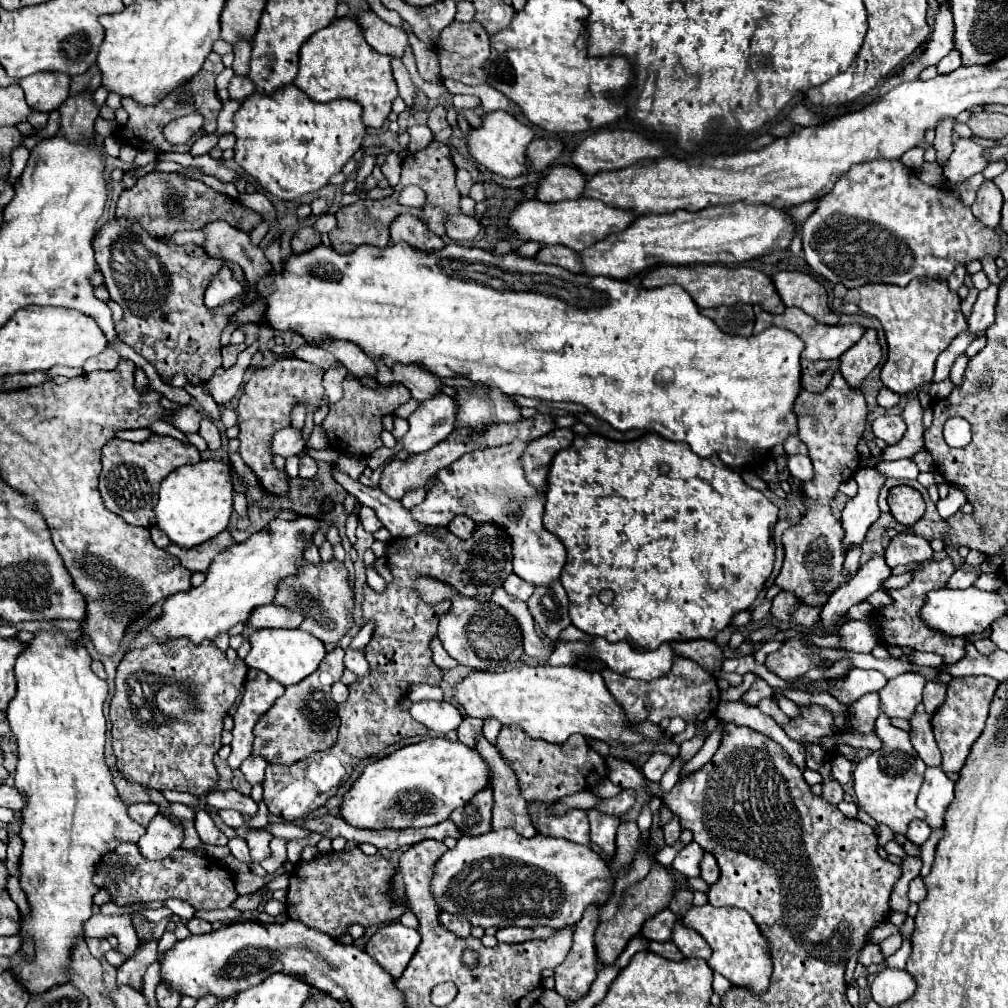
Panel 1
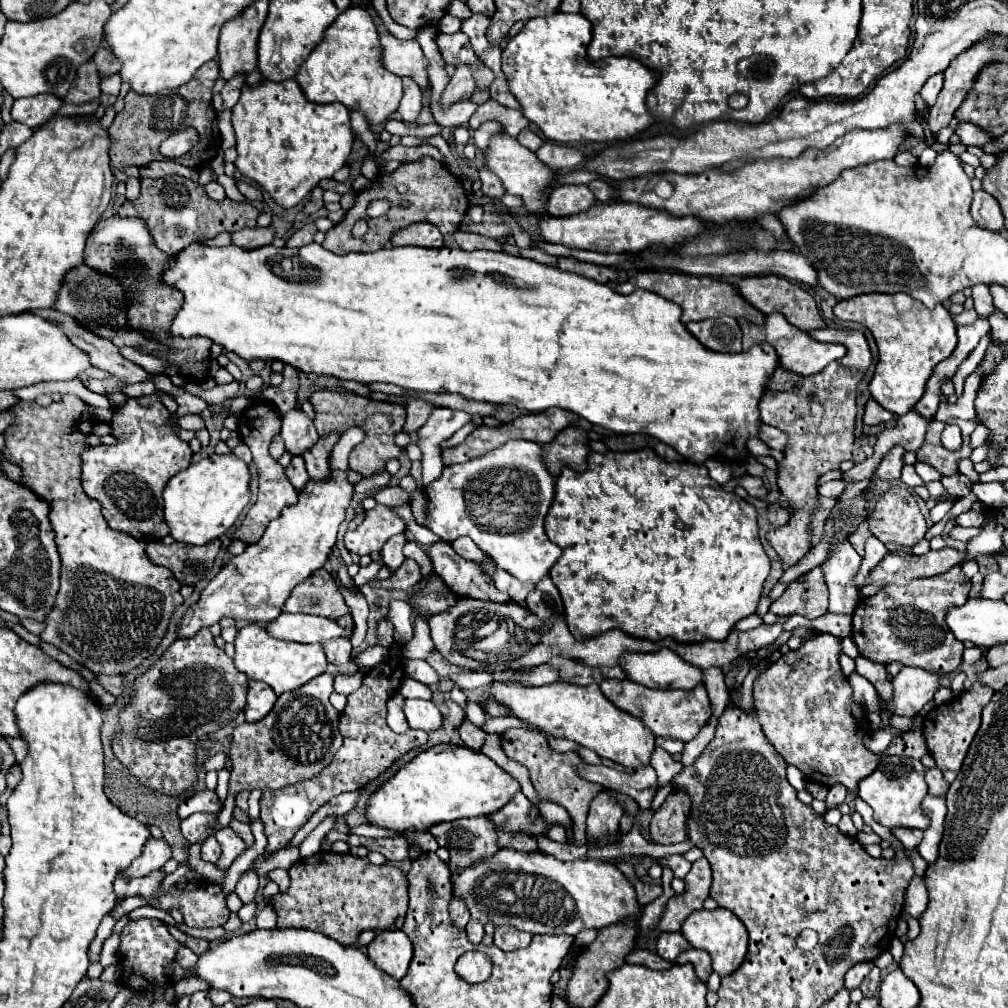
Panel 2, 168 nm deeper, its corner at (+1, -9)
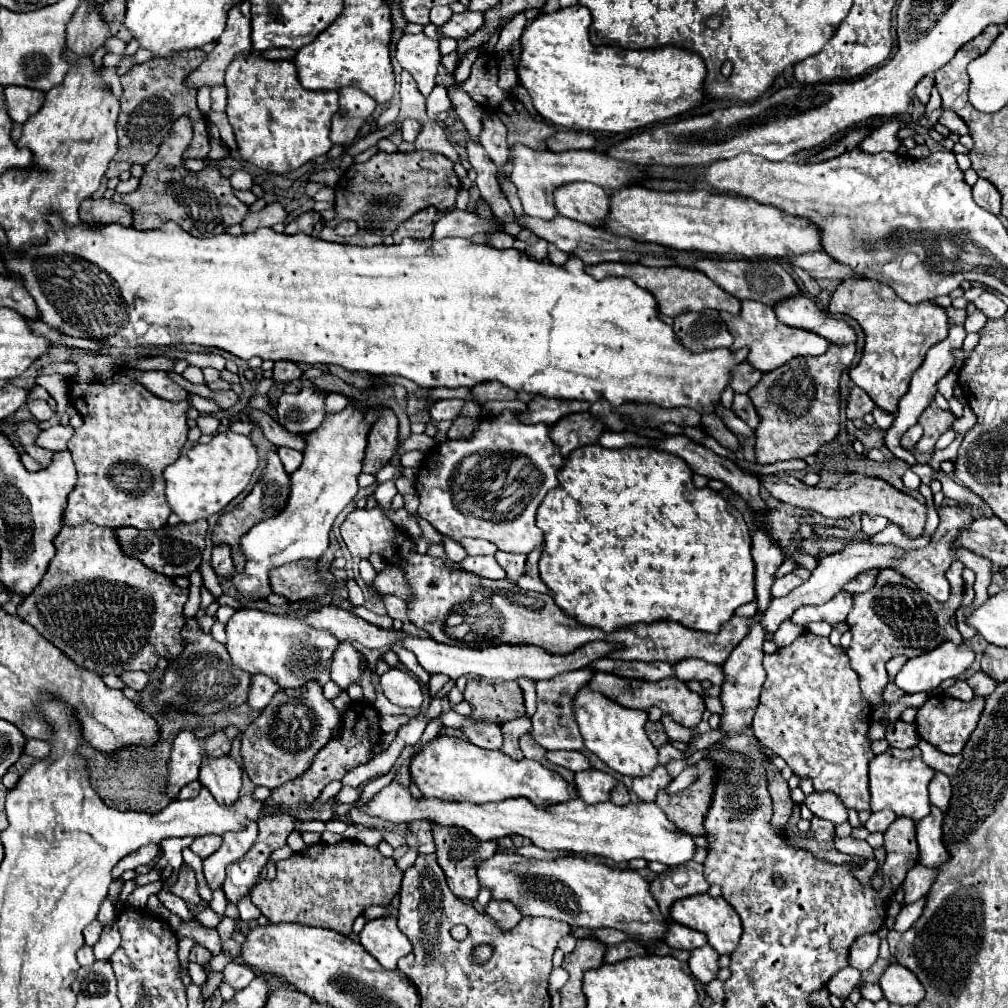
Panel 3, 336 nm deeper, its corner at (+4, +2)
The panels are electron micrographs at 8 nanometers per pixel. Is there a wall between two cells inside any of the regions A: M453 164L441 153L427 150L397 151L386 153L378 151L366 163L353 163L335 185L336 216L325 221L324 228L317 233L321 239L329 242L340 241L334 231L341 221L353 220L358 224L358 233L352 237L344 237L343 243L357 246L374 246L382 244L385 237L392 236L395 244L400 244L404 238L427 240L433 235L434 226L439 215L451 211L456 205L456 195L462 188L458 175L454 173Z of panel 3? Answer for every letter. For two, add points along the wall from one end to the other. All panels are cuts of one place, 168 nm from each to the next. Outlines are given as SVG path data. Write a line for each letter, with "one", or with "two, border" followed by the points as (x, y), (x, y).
A: two, border (440, 214), (432, 206), (426, 206), (406, 218), (391, 234)

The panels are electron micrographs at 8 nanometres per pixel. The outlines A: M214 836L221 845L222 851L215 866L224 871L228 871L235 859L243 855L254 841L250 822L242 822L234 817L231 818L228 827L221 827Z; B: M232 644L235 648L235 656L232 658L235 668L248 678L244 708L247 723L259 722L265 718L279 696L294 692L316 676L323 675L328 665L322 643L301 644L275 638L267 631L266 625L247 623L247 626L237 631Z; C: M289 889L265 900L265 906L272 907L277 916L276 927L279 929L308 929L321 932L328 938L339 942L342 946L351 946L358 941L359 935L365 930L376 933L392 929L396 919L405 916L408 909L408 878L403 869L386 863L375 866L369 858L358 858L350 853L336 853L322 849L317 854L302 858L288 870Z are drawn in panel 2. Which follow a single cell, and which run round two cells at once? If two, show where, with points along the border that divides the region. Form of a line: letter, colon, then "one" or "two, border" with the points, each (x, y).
A: two, border (228, 827), (239, 836), (247, 846)
B: two, border (248, 681), (250, 679), (263, 681), (278, 696)
C: one

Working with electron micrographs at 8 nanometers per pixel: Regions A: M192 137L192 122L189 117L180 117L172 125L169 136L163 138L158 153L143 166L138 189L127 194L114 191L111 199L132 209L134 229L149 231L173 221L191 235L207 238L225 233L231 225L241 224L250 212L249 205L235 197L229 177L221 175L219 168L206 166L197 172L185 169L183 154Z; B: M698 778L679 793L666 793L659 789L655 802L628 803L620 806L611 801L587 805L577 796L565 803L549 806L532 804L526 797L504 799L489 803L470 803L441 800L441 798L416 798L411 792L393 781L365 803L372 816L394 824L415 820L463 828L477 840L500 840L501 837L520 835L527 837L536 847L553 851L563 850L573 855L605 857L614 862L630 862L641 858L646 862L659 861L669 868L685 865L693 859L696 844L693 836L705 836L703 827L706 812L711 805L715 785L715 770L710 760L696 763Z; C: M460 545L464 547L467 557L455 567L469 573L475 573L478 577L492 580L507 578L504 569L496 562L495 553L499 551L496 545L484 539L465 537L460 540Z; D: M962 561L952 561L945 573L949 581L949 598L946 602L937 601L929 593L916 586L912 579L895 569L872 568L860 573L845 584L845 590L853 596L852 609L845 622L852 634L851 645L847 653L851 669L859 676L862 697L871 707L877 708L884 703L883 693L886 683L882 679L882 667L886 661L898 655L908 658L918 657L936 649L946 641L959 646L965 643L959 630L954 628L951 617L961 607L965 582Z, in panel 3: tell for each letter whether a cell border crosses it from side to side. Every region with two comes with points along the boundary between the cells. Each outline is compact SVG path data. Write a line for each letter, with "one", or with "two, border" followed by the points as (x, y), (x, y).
A: one
B: two, border (654, 803), (678, 829), (692, 836)
C: two, border (467, 555), (483, 554), (494, 556)
D: two, border (881, 570), (868, 590), (852, 595)

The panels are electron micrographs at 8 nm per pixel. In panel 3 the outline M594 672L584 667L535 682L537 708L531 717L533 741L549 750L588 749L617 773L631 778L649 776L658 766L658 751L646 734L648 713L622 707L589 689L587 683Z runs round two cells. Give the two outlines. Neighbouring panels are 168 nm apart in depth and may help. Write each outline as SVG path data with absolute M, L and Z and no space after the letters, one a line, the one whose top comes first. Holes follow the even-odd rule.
M584 667L569 673L563 673L552 679L535 682L537 692L537 708L532 721L531 734L536 744L549 750L581 750L586 749L580 730L575 721L574 700L576 692L590 682L595 671Z
M584 685L576 692L574 700L575 721L586 749L606 763L610 769L631 778L649 776L658 766L658 751L646 734L648 713L622 707L609 697Z

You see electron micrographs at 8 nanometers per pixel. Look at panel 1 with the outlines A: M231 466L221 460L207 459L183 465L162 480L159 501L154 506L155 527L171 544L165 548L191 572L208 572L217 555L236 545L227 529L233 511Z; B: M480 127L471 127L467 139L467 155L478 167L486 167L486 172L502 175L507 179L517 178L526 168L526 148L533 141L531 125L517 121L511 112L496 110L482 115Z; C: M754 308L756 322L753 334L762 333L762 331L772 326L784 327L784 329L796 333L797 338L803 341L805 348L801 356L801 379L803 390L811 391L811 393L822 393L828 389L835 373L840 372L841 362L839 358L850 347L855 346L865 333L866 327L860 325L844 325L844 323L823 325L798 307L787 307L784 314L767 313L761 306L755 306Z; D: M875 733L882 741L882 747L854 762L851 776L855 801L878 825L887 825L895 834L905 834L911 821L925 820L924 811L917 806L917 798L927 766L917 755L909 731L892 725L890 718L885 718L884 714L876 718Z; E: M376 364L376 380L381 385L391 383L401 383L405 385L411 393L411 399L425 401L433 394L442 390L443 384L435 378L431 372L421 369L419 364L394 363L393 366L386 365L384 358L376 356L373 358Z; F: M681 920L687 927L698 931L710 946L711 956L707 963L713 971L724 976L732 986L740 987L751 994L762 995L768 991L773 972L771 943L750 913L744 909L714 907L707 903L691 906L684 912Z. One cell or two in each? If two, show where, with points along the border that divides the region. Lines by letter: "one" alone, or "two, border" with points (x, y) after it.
A: two, border (225, 530), (192, 549), (185, 549), (171, 544)
B: one
C: two, border (801, 358), (804, 357), (810, 360), (838, 359)
D: one
E: one
F: one

